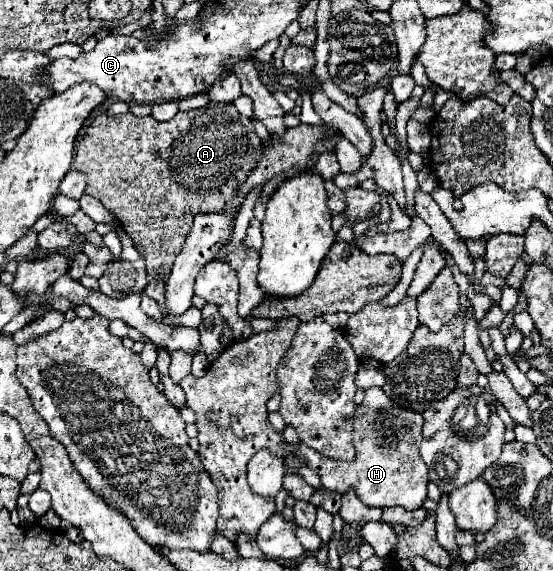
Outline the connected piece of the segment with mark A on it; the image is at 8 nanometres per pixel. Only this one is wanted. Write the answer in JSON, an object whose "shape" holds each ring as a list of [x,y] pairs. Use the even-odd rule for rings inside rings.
{"shape":[[[209,102],[197,110],[177,112],[169,122],[157,122],[151,116],[137,118],[131,112],[109,116],[103,110],[83,128],[73,168],[87,174],[85,194],[97,198],[133,240],[147,264],[147,280],[167,280],[173,258],[181,252],[193,218],[207,212],[225,212],[225,204],[237,194],[237,188],[241,188],[249,172],[253,172],[257,160],[261,160],[261,152],[261,140],[255,134],[253,120],[241,116],[231,102]]]}

